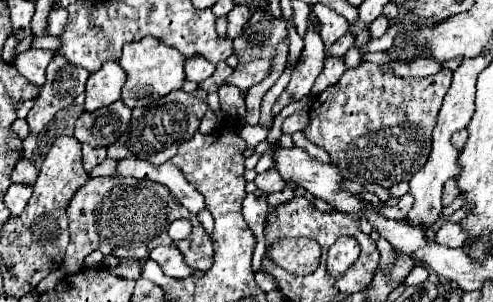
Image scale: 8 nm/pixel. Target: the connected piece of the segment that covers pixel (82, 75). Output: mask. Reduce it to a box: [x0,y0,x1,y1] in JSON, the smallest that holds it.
[27,56,89,136]

